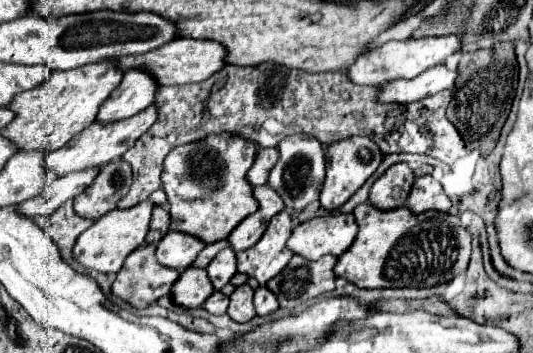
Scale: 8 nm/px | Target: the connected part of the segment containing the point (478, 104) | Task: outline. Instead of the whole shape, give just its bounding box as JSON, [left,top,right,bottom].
[446,44,516,156]

